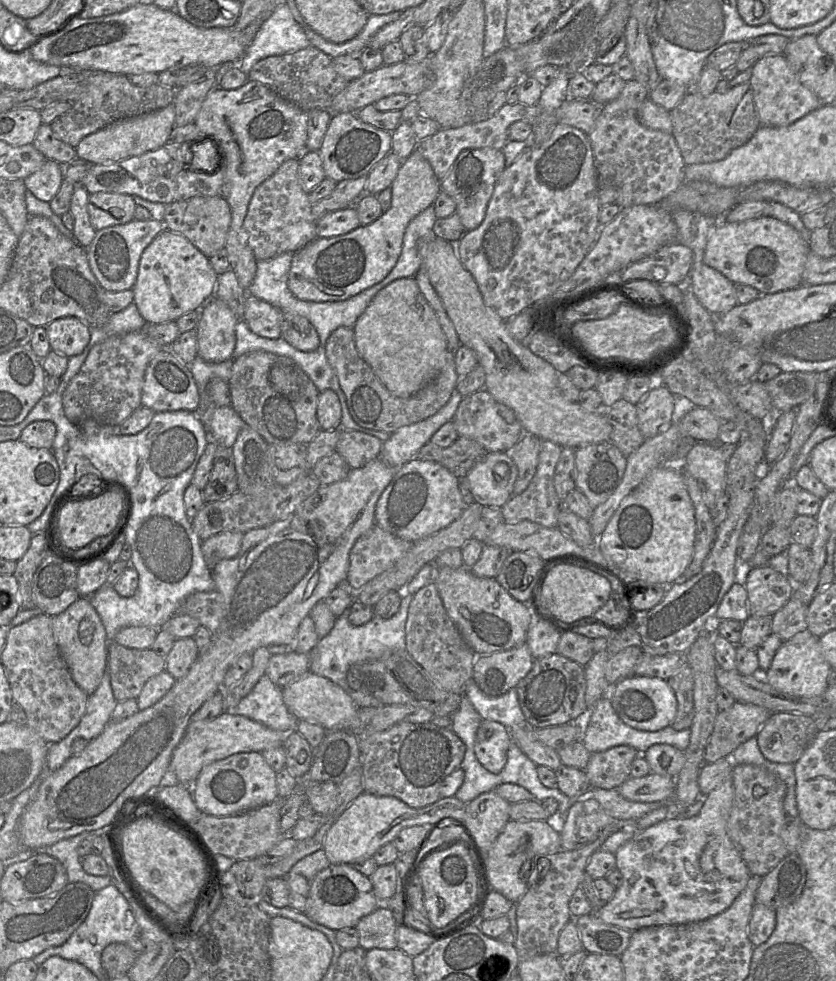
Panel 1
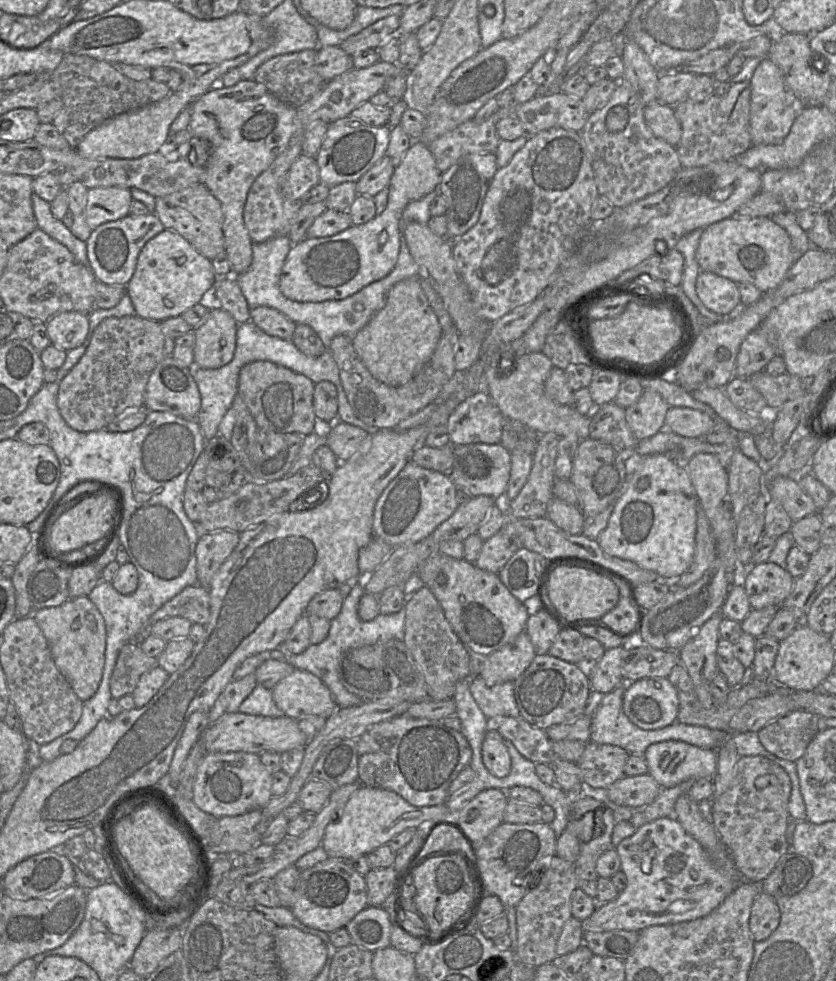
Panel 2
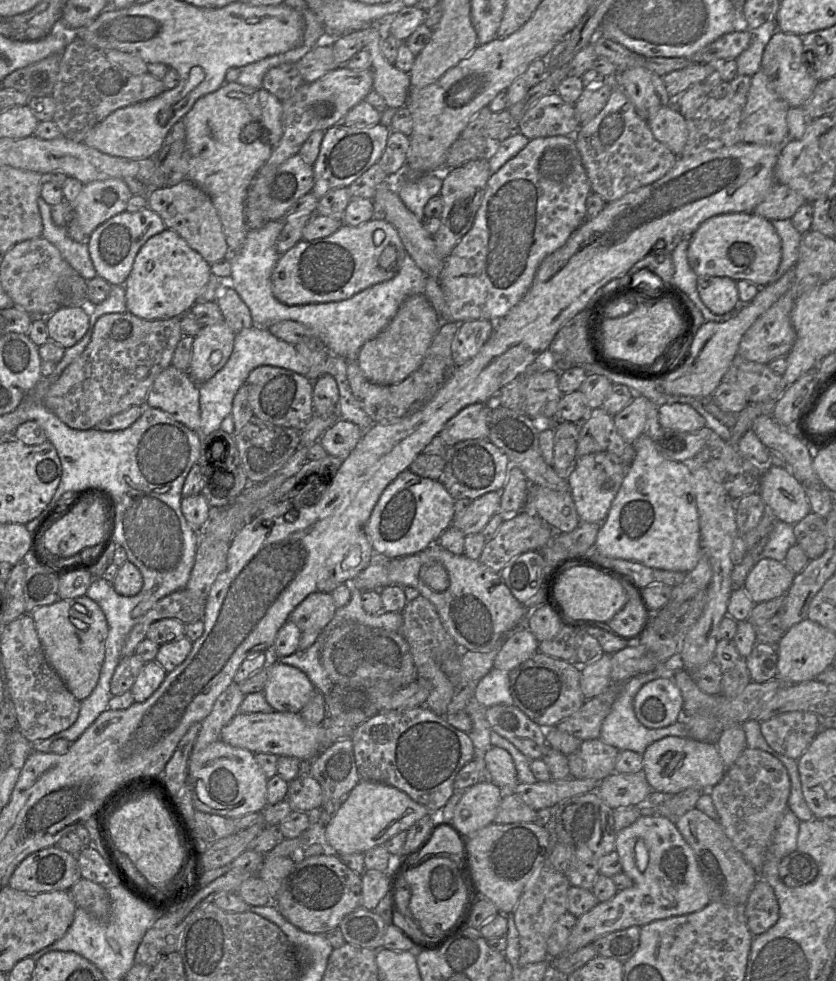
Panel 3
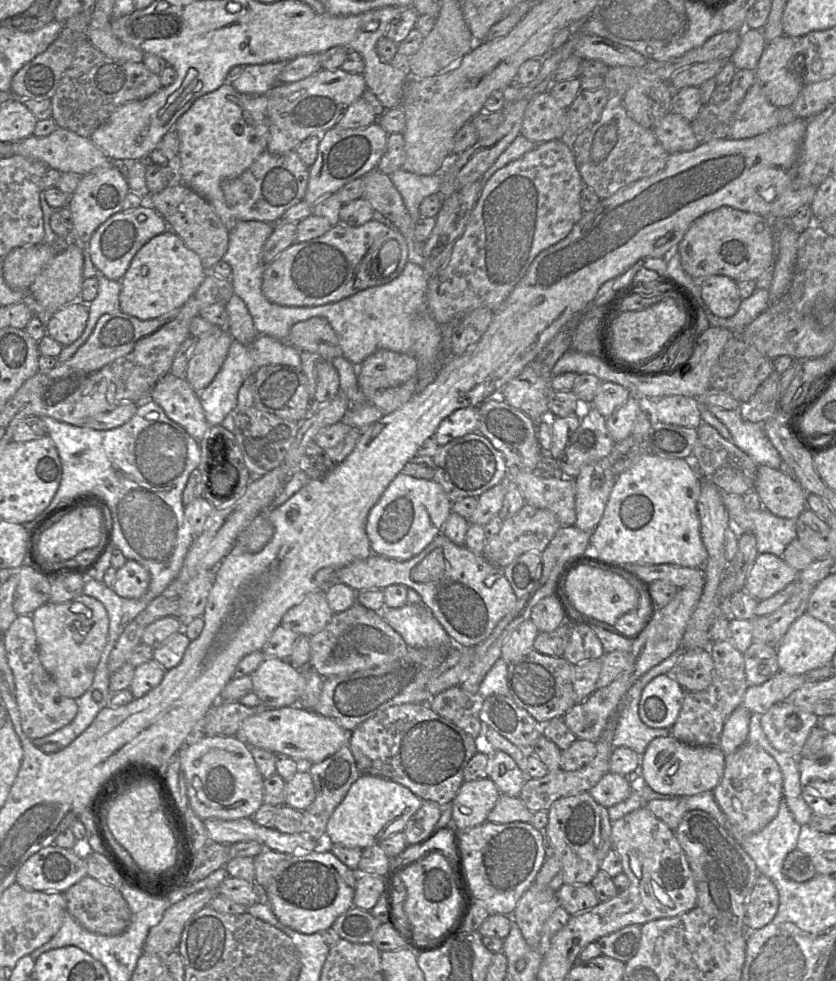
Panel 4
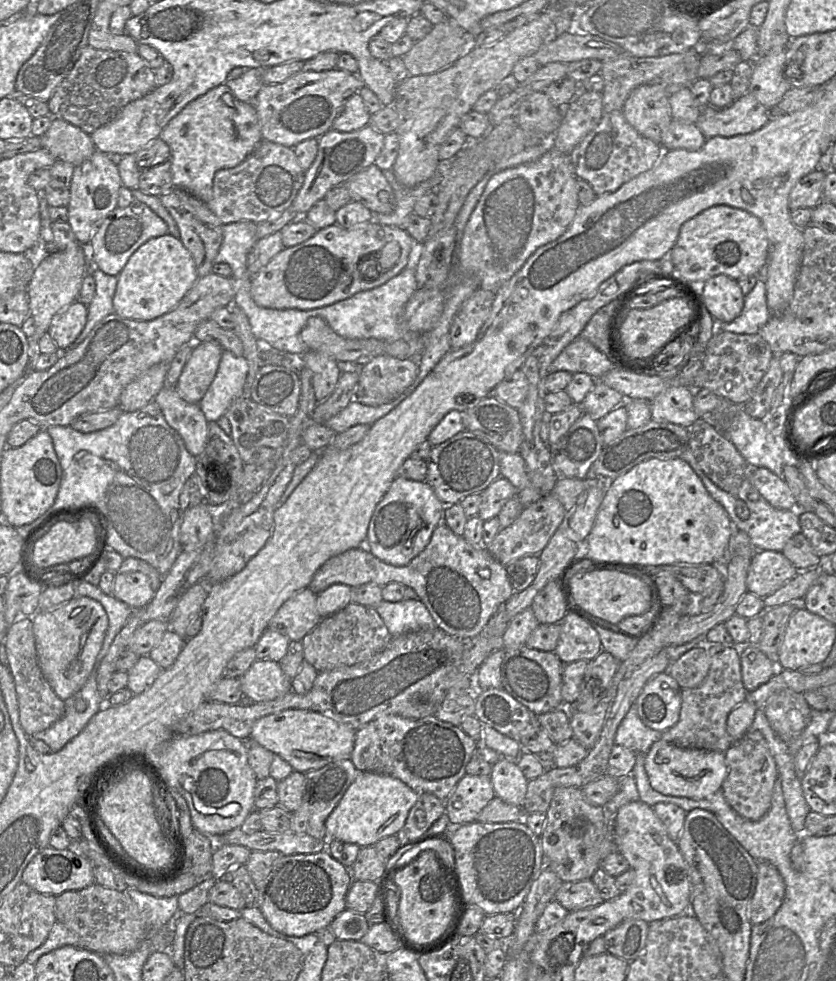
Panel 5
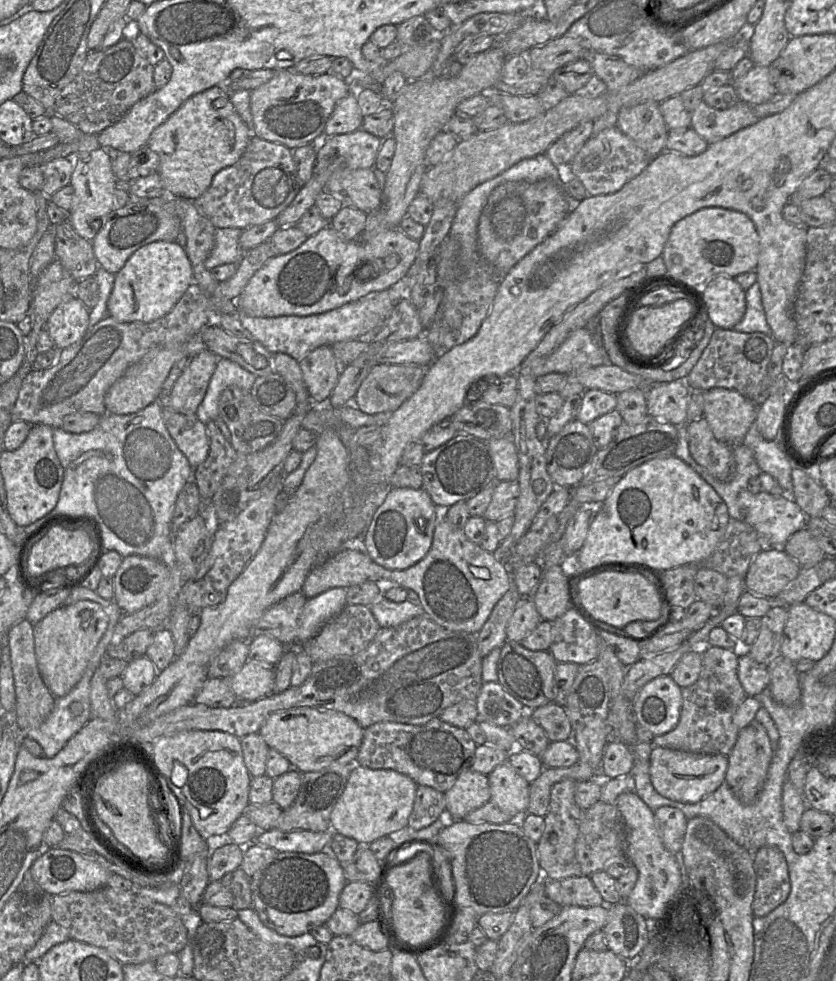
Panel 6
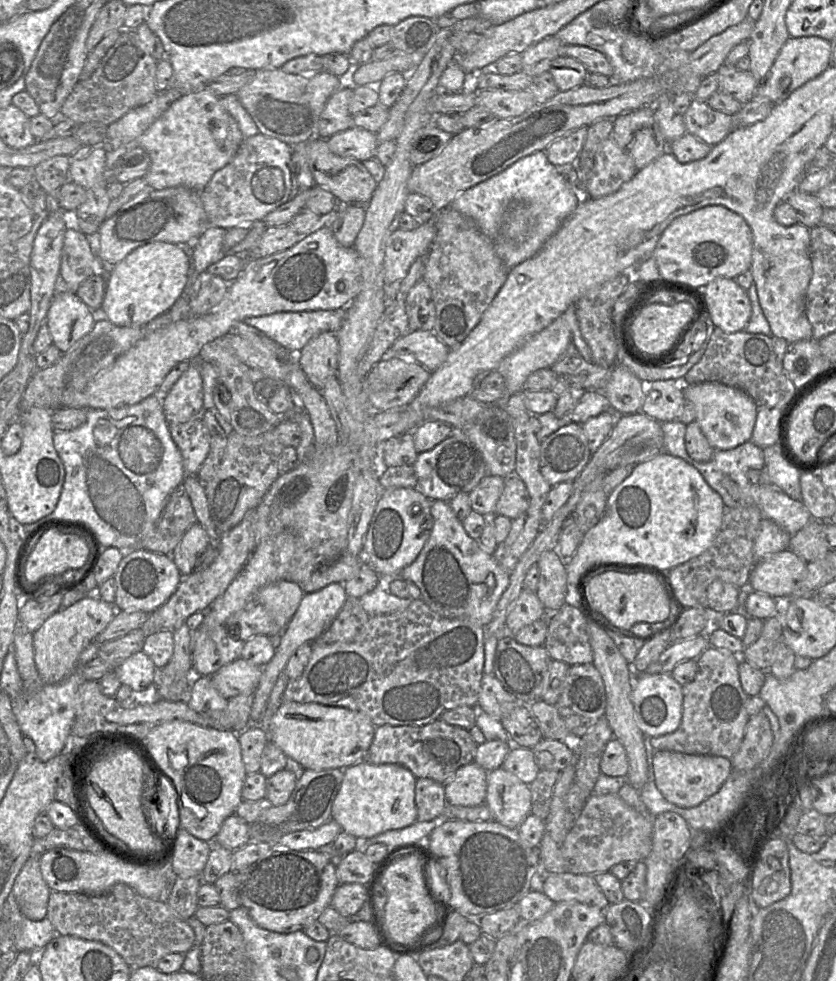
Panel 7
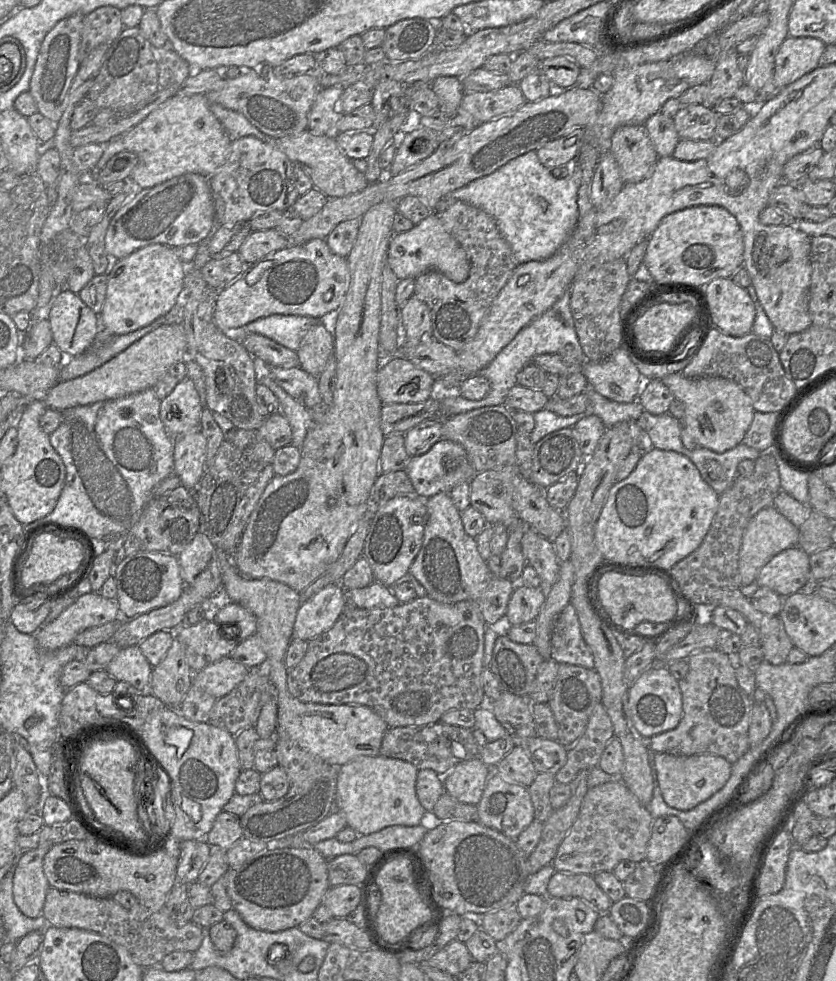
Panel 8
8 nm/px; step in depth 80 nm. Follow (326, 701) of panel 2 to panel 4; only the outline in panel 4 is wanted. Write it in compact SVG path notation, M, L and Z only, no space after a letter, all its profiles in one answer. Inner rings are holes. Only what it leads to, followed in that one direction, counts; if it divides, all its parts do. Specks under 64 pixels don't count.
M266 657L250 676L253 693L267 708L298 705L306 686L302 670L275 657Z

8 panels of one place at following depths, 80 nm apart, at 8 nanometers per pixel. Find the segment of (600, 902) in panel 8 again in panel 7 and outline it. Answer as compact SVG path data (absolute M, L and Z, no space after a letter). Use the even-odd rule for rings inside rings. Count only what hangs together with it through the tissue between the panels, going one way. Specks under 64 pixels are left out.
M570 872L544 874L543 893L554 903L577 901L601 909L610 905L593 875Z

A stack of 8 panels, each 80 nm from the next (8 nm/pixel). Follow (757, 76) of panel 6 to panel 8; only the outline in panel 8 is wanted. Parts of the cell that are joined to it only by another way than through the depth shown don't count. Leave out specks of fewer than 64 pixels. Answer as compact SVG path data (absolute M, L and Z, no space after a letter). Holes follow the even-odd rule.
M736 48L721 52L716 58L716 67L710 80L708 92L702 105L711 108L724 98L733 98L738 88L744 85L744 73L737 65Z

